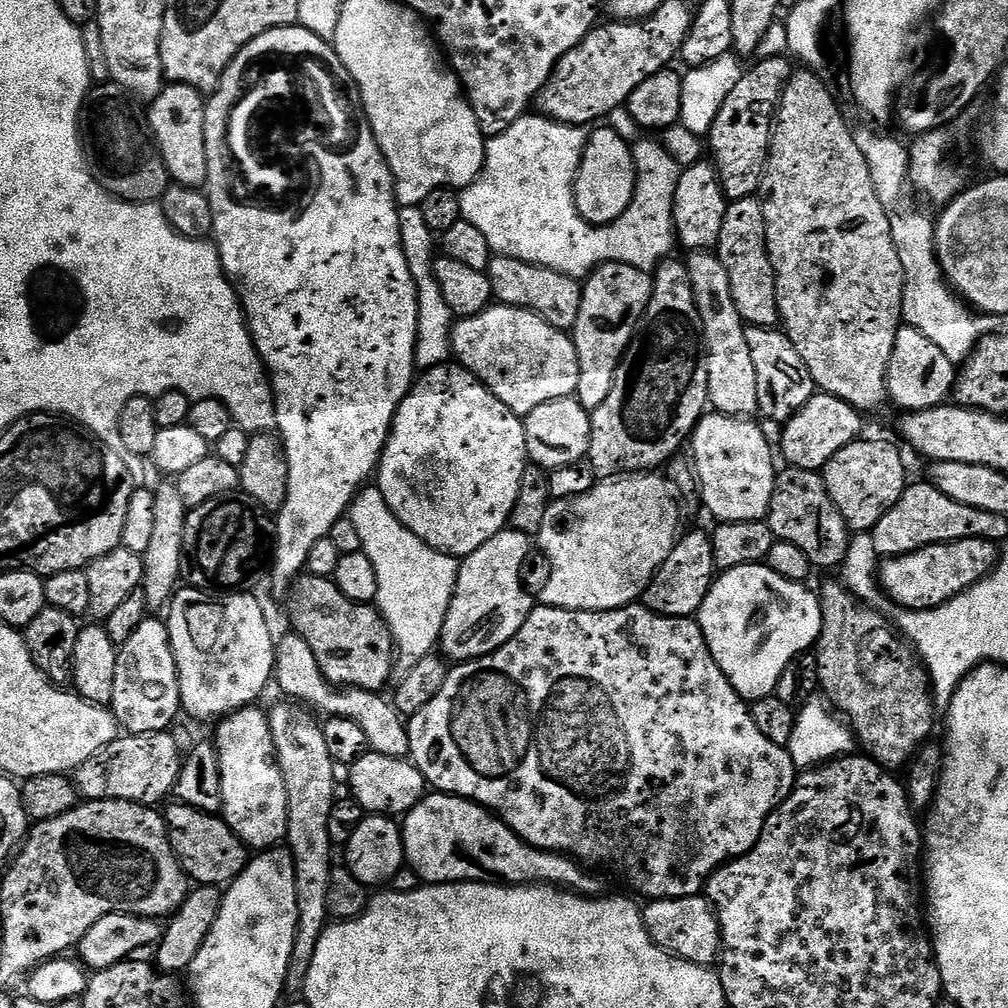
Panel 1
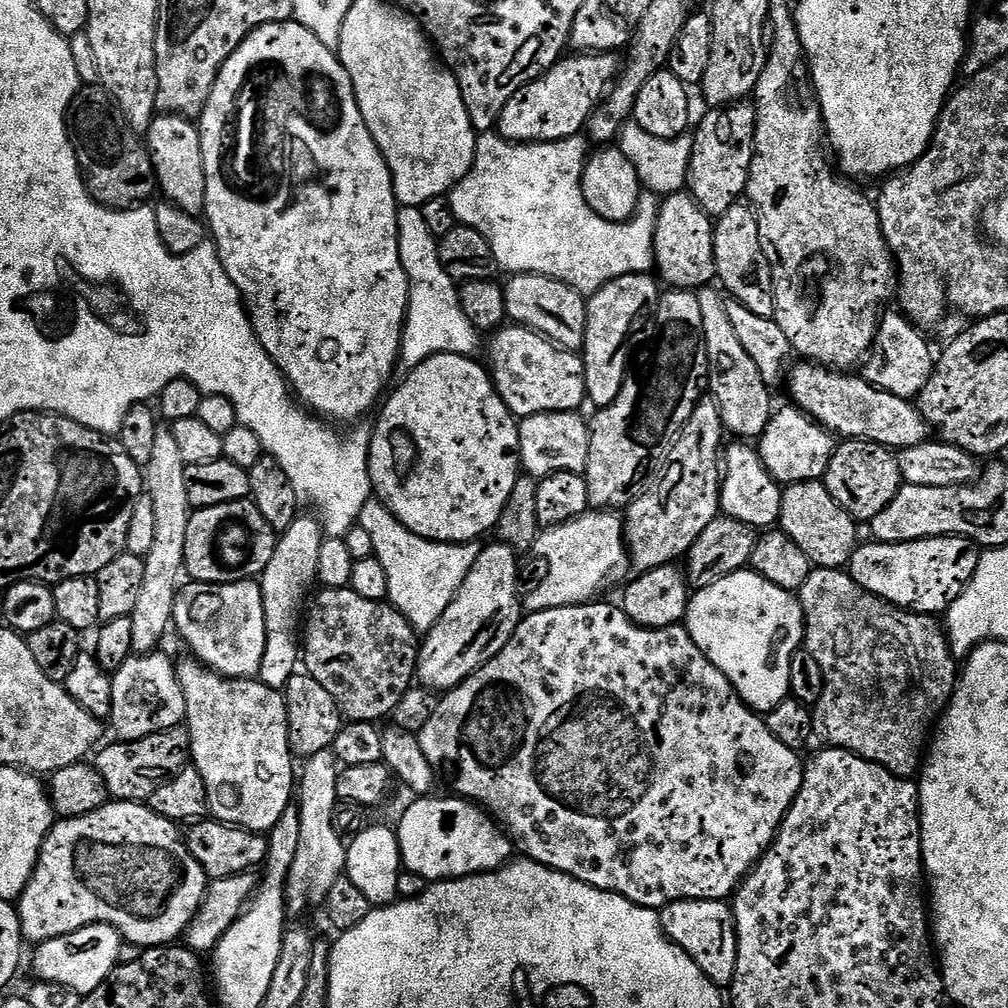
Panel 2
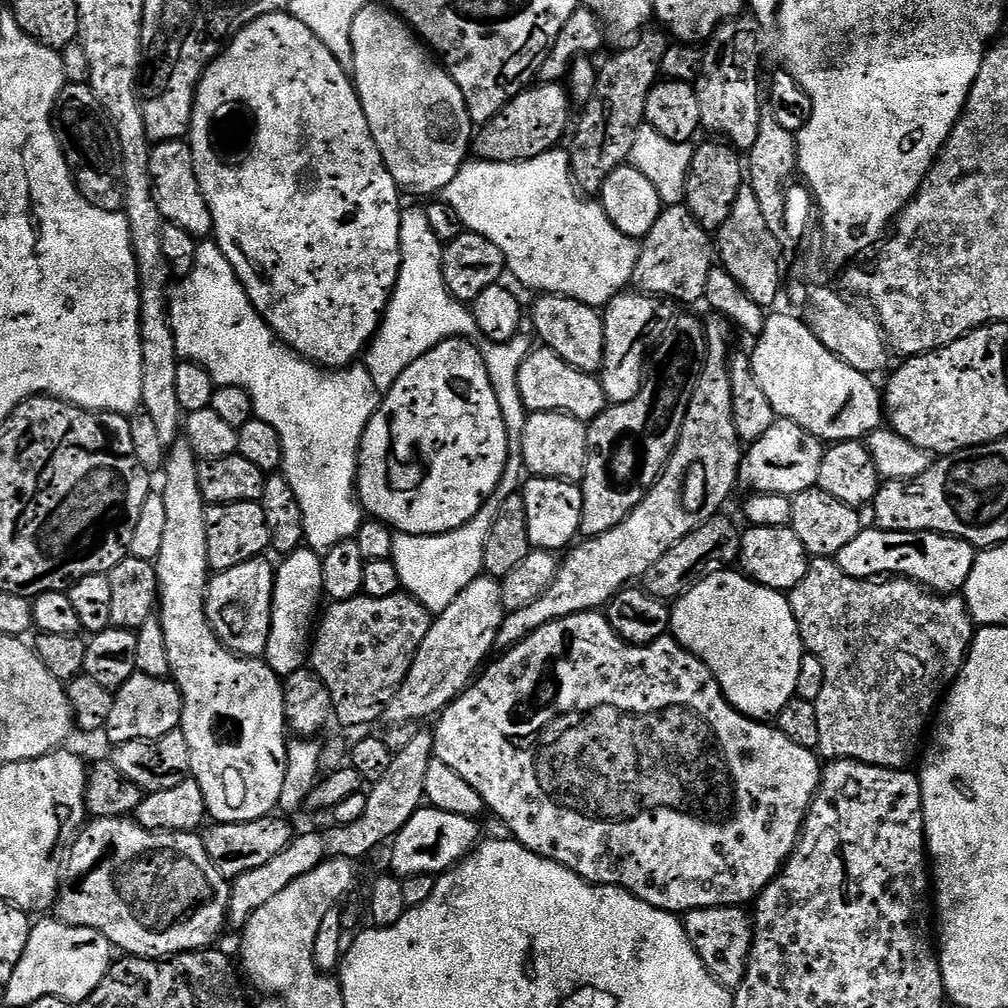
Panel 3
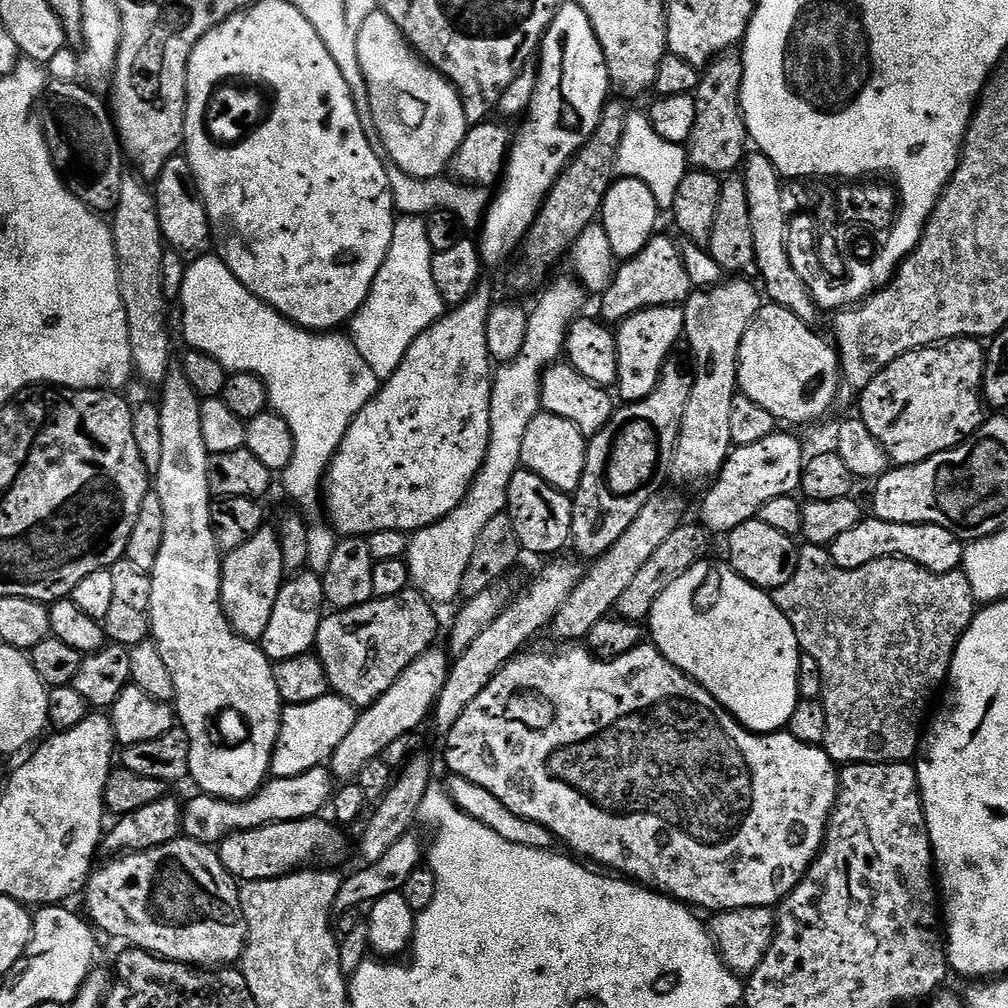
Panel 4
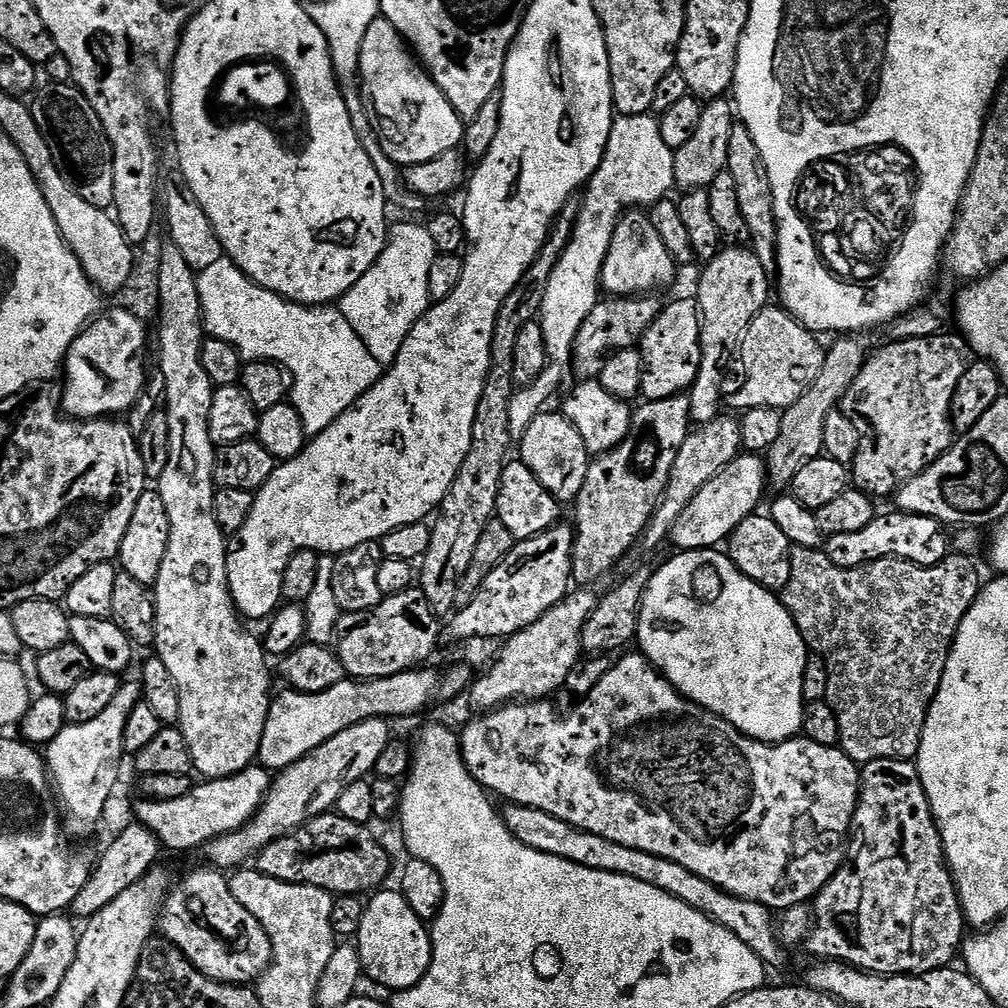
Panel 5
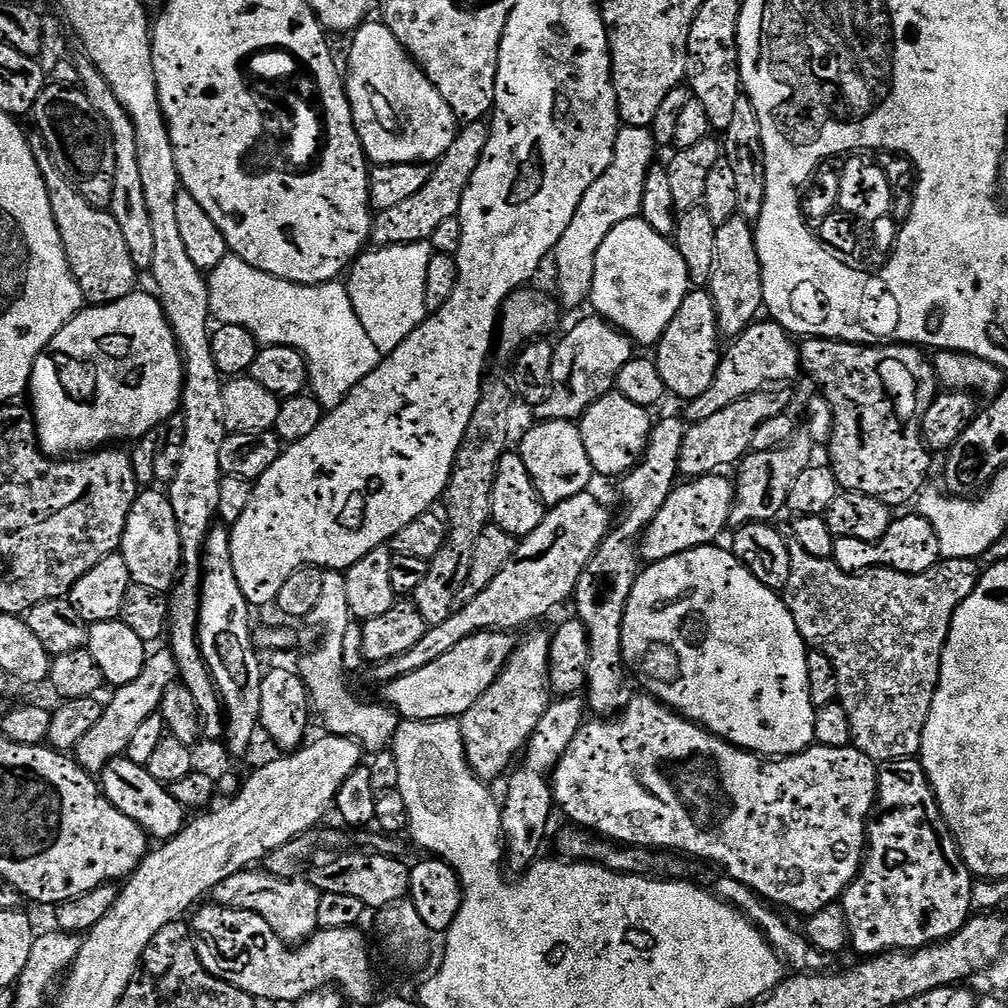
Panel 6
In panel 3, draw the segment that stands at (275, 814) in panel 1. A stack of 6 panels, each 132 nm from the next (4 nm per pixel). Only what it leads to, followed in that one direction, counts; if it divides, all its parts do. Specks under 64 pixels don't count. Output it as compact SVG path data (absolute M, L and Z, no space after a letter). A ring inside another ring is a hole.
M177 442L167 449L162 475L166 530L162 537L162 550L154 561L160 583L158 619L165 634L170 676L184 699L179 731L186 734L186 746L190 746L190 776L198 782L198 786L202 786L208 816L215 823L254 822L277 811L282 786L286 782L289 741L284 740L284 685L281 677L270 670L263 659L239 656L212 632L204 609L204 596L208 593L210 579L204 522L206 505L198 490L198 461L189 444Z

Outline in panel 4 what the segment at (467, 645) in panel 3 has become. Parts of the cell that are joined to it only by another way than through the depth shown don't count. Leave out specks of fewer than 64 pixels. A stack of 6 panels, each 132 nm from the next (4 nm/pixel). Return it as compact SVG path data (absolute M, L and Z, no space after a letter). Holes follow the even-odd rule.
M440 646L427 648L417 660L406 666L406 670L402 670L398 682L394 682L394 686L390 686L390 690L386 690L386 694L382 694L376 704L357 715L354 730L350 730L350 734L346 734L346 738L342 738L342 742L332 752L330 771L337 781L355 781L366 762L381 759L390 742L411 737L411 732L423 720L425 723L431 717L448 677L450 656L445 652Z

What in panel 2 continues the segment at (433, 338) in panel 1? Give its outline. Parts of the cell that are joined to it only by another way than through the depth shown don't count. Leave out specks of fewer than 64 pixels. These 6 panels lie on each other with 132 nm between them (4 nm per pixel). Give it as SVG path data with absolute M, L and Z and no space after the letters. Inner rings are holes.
M401 207L396 213L396 221L400 261L408 275L408 313L400 339L399 371L410 373L426 358L443 352L475 357L482 336L470 318L462 314L460 290L457 281L452 280L442 266L438 238L430 234L419 208Z

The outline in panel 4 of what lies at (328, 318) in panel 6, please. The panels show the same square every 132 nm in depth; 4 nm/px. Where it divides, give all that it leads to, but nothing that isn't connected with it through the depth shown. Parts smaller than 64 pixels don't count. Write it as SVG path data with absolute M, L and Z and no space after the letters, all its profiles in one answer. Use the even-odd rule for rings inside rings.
M200 254L187 265L184 289L178 301L178 307L184 311L184 340L189 349L210 354L229 373L252 372L264 383L268 391L271 411L286 418L290 434L294 434L294 458L290 466L284 469L282 479L288 496L305 513L312 512L322 500L322 485L328 475L328 467L351 426L352 419L378 391L378 381L374 370L366 366L366 358L358 354L354 342L347 336L339 336L336 330L327 332L309 332L281 316L268 305L263 304L216 254Z

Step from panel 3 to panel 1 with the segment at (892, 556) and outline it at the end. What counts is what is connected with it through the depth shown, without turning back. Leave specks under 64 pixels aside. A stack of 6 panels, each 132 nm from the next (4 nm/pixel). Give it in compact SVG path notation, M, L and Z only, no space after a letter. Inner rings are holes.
M966 538L965 540L955 540L949 544L931 544L905 556L885 559L878 568L880 587L886 593L887 599L893 600L897 604L895 606L897 609L909 612L930 610L950 602L958 594L962 594L967 588L989 576L999 559L1000 548L993 541L983 540L982 538Z

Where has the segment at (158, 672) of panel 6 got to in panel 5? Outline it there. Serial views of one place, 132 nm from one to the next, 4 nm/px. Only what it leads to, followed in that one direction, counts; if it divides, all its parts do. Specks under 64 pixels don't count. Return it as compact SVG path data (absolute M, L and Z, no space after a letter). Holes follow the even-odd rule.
M121 683L118 694L114 694L114 702L110 702L110 706L106 706L98 718L93 718L91 722L68 724L62 734L58 734L58 738L46 746L46 767L54 781L54 792L62 805L62 816L69 833L88 832L99 822L116 788L116 779L120 776L126 722L134 706L141 700L142 688L139 683Z

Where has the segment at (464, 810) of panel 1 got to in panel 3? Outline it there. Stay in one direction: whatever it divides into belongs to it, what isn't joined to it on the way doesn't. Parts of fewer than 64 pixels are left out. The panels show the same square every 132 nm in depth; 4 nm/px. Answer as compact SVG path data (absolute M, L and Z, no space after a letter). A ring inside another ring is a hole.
M422 806L402 826L402 830L391 841L392 868L397 877L414 874L443 874L455 868L469 852L475 849L481 839L480 828L475 819L462 814L450 814L431 806ZM480 836L480 837L479 837Z

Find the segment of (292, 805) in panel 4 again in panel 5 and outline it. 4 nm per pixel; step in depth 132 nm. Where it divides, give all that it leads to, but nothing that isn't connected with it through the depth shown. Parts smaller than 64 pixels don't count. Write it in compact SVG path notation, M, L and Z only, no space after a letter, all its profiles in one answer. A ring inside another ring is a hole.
M253 766L245 772L239 772L233 776L223 776L217 780L197 783L182 798L173 800L145 800L139 801L136 808L135 819L144 824L157 836L161 845L172 852L192 852L195 848L203 849L211 840L217 840L231 832L237 832L242 826L246 826L256 816L256 811L264 805L264 799L272 788L273 773L267 768Z

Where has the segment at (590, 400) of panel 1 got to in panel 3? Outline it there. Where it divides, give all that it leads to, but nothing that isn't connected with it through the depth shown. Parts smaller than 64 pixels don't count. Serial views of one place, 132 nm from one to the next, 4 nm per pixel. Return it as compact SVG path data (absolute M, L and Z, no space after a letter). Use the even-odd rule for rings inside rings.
M625 290L613 297L603 309L604 318L604 365L598 379L604 387L609 405L625 404L638 394L644 385L646 357L660 341L660 336L672 323L673 305L667 299L650 296L635 290Z

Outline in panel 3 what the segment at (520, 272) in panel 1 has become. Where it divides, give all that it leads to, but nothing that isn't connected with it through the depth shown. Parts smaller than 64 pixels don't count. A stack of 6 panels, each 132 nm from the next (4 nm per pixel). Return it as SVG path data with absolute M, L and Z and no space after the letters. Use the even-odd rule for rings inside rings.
M540 294L535 297L530 308L530 320L540 335L539 343L557 352L570 366L583 372L599 373L604 365L604 318L597 309L586 306L565 296Z

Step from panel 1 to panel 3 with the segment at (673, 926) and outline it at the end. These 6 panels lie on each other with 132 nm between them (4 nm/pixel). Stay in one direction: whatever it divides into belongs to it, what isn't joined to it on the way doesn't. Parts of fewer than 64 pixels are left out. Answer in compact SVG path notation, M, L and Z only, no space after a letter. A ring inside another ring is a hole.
M740 906L731 908L695 908L689 912L683 913L682 919L684 929L694 946L698 950L698 958L710 970L710 974L716 978L716 981L726 989L734 990L742 982L742 978L748 969L748 955L752 949L752 922L749 913Z

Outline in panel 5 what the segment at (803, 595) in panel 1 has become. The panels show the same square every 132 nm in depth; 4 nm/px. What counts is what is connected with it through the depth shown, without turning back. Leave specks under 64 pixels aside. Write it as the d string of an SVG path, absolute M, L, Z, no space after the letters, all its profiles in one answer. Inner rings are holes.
M699 548L689 552L680 550L675 554L677 556L670 557L660 569L652 572L650 582L644 591L635 638L635 643L640 644L639 651L655 666L656 671L661 672L684 697L693 700L695 704L702 706L715 716L722 717L726 722L730 722L745 736L751 736L753 740L762 740L765 744L780 744L784 740L799 737L804 727L806 707L802 682L810 649L805 644L794 618L784 608L783 599L775 591L763 588L758 582L746 578L746 574L736 569L735 562L716 548Z

